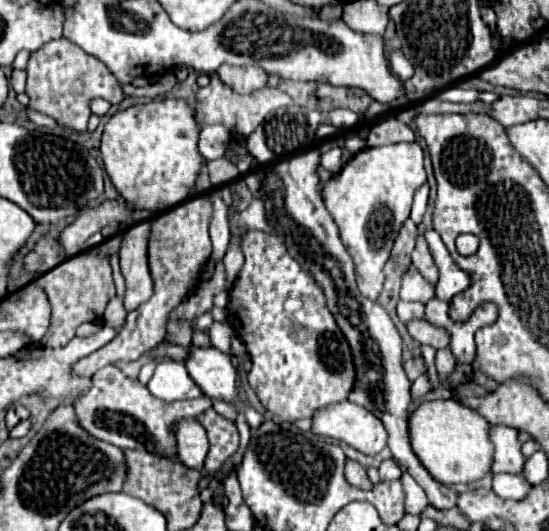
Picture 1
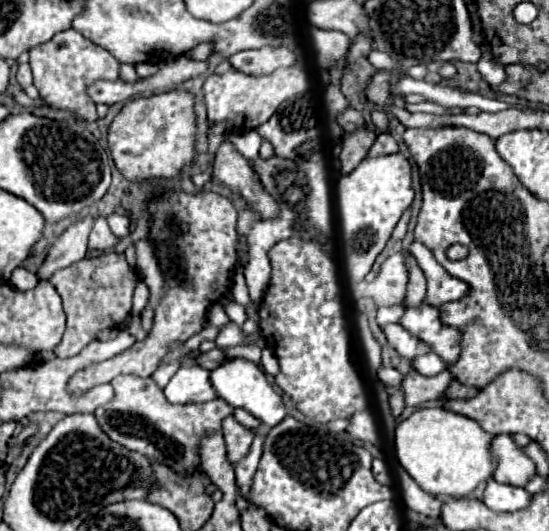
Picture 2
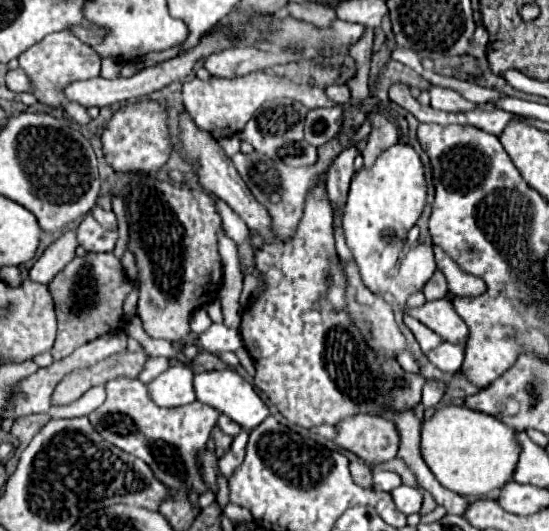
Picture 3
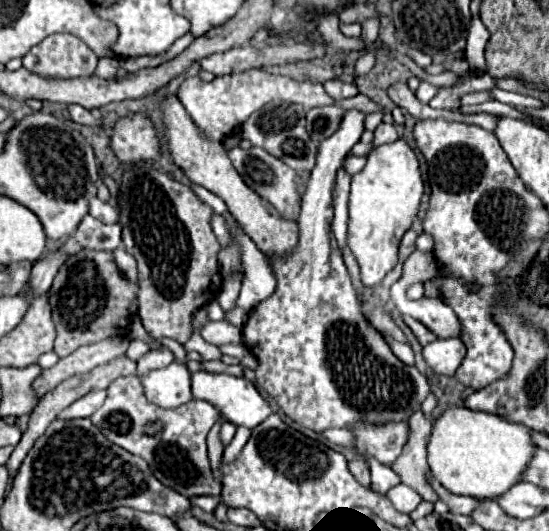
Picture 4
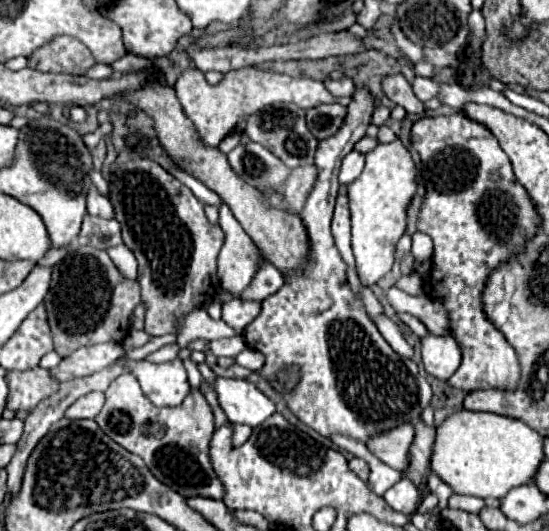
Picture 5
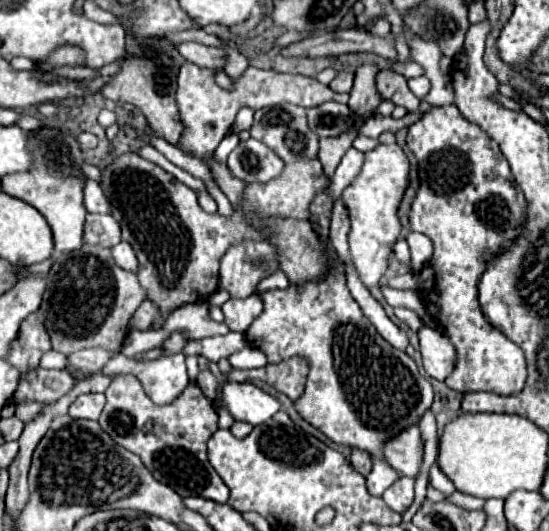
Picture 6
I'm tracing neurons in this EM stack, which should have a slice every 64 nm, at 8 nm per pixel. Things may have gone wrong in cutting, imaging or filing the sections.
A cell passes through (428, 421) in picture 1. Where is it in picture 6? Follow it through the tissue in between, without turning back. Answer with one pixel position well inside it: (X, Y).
(488, 455)

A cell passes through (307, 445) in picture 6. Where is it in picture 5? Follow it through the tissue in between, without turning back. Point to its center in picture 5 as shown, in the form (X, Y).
(287, 477)

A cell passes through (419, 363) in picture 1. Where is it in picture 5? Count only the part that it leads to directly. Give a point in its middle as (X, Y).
(392, 333)

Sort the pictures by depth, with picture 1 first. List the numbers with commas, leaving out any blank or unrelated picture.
1, 2, 3, 4, 5, 6

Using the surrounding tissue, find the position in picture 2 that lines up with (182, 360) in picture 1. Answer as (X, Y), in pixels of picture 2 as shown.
(203, 365)

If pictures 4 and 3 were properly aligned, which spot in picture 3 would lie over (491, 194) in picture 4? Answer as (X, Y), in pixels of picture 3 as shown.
(491, 194)

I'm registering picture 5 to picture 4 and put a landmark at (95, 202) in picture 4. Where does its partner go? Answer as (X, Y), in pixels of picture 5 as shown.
(95, 202)

